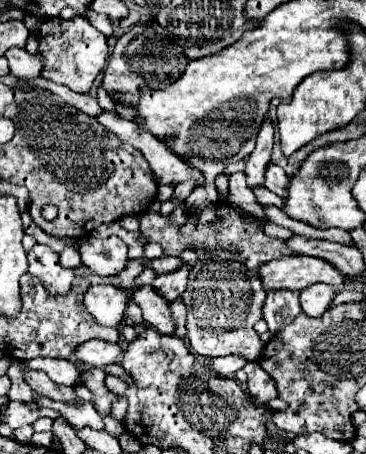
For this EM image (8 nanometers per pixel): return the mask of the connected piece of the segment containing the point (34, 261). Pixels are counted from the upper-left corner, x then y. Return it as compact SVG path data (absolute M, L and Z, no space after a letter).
M35 245L29 253L29 273L39 277L49 293L61 295L71 291L71 281L75 281L73 269L63 269L59 265L59 255L45 245Z

